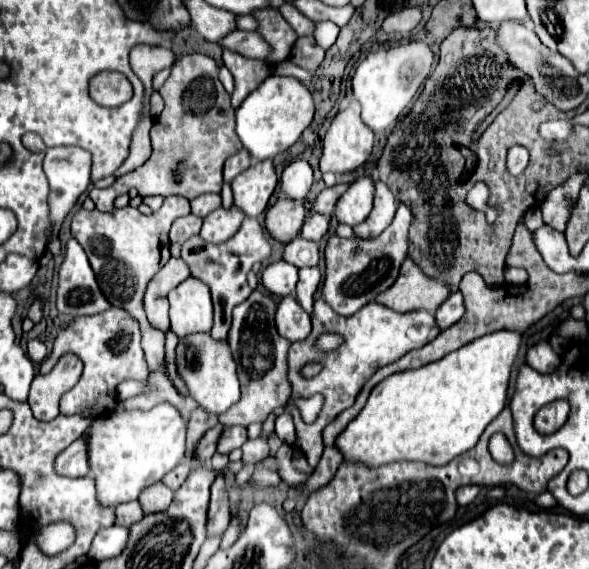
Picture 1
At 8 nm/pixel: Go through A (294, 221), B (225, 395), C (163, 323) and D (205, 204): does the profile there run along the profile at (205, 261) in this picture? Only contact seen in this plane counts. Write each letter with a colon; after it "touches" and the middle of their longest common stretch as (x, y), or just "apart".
A: touches (265, 231)
B: touches (215, 338)
C: touches (186, 264)
D: apart

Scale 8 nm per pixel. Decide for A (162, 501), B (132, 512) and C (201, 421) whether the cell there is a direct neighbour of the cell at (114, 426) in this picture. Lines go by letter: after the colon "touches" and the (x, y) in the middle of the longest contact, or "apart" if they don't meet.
A: touches (146, 487)
B: touches (125, 502)
C: touches (186, 440)

